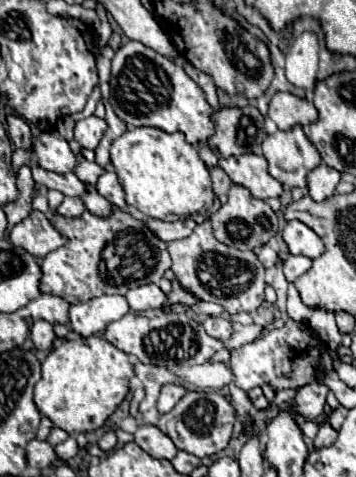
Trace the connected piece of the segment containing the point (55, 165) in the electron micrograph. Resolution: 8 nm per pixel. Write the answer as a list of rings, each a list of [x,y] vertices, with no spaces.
[[[57,130],[41,132],[33,142],[35,142],[33,152],[37,154],[37,162],[41,168],[57,174],[65,174],[75,168],[75,154],[71,152],[67,140]]]

